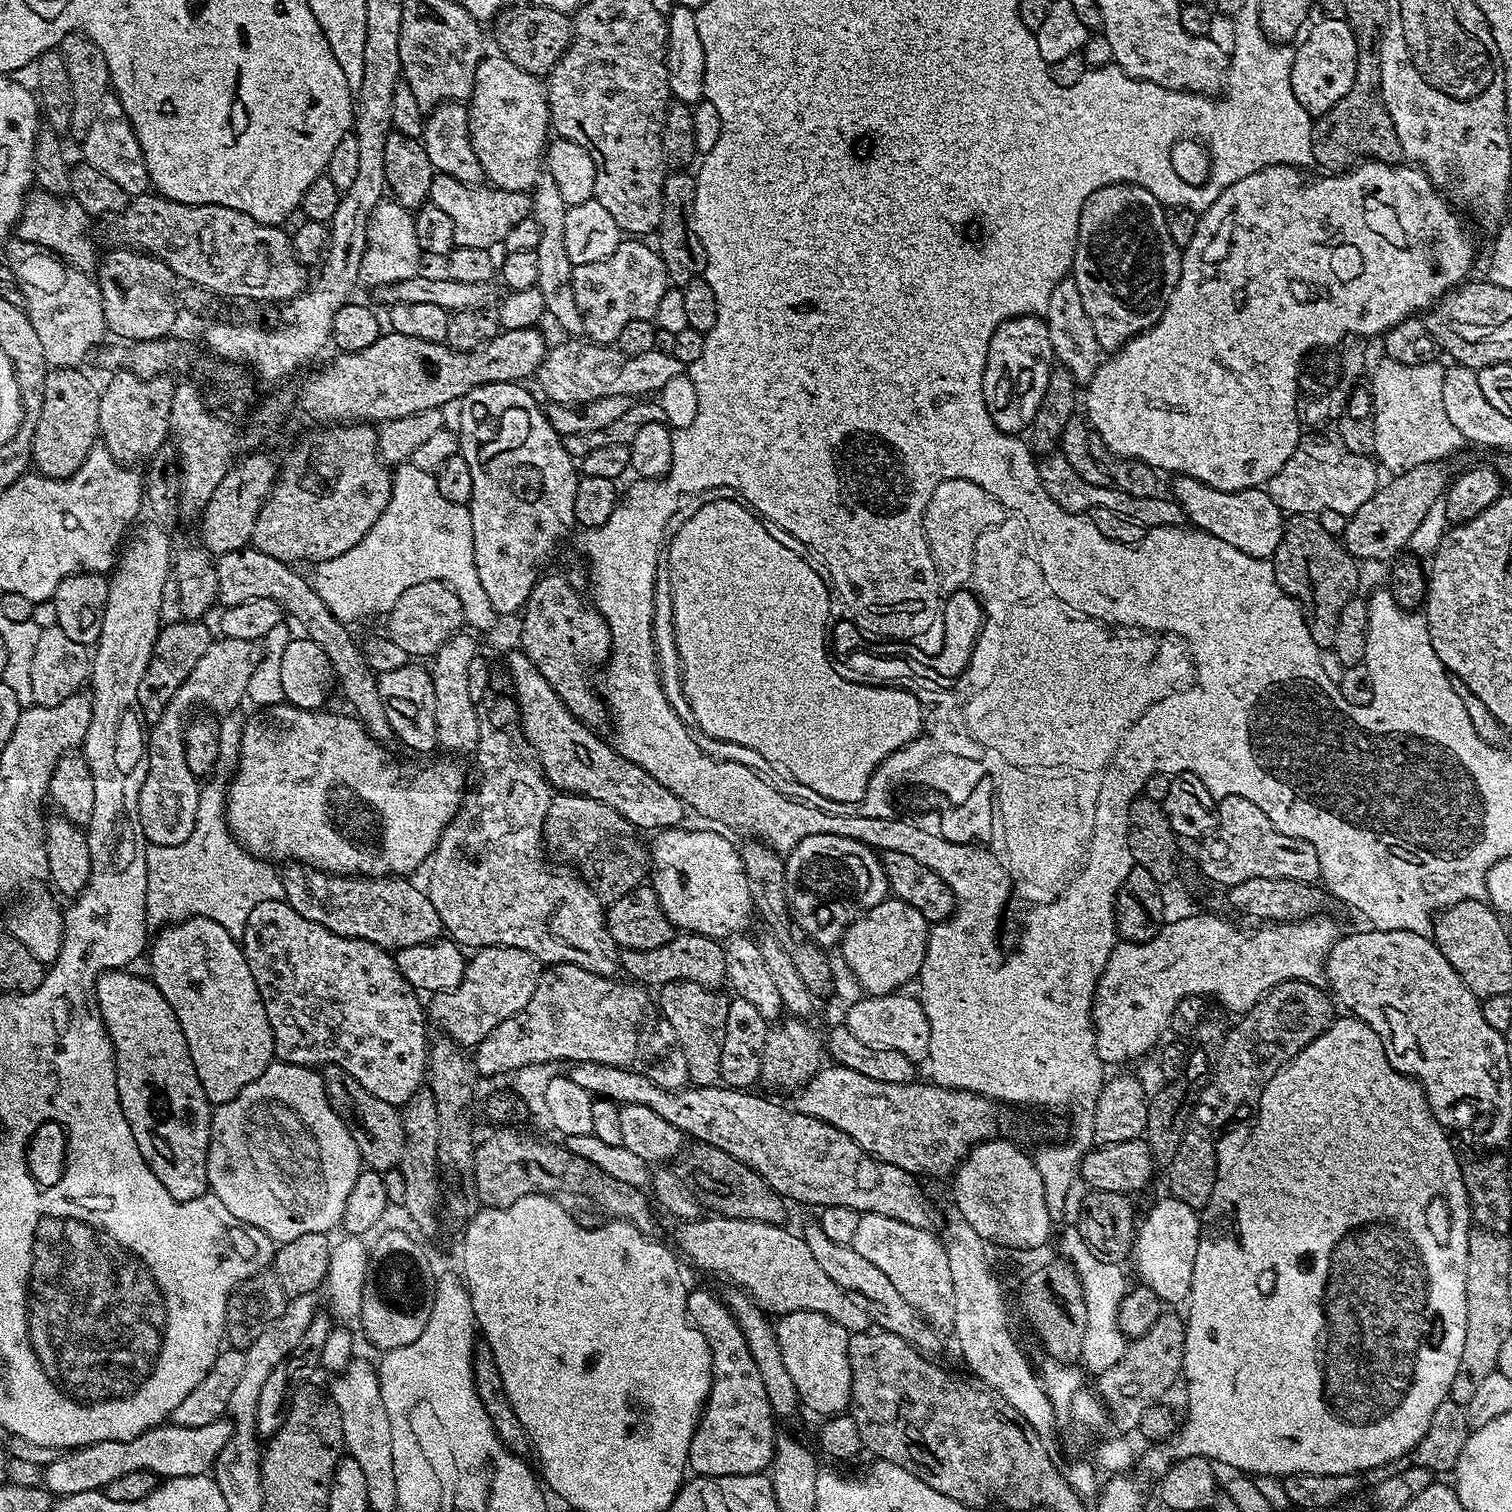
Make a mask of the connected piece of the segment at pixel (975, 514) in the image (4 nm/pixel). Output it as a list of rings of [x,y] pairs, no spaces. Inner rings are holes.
[[[947,480],[939,484],[924,512],[929,536],[933,538],[937,551],[937,563],[941,564],[940,572],[944,572],[944,584],[948,584],[948,588],[960,588],[960,584],[972,584],[972,588],[979,588],[975,581],[980,536],[988,536],[988,532],[1004,528],[1004,524],[1013,520],[1016,513],[1009,512],[1000,501],[992,504],[980,488],[972,488],[969,480]]]

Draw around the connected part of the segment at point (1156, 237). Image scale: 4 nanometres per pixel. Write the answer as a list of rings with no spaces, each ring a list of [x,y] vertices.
[[[1137,184],[1102,186],[1097,192],[1090,194],[1086,206],[1082,206],[1070,279],[1078,286],[1078,294],[1082,294],[1082,306],[1086,306],[1086,314],[1090,318],[1090,326],[1094,326],[1094,334],[1098,334],[1098,342],[1105,353],[1111,354],[1115,352],[1128,340],[1132,340],[1138,334],[1142,334],[1147,328],[1153,328],[1158,322],[1158,318],[1162,318],[1162,314],[1166,310],[1166,302],[1170,302],[1170,294],[1174,294],[1174,286],[1178,286],[1182,249],[1174,242],[1174,238],[1170,238],[1170,230],[1166,230],[1165,211],[1164,205],[1158,202],[1158,198],[1154,198],[1154,194],[1150,194],[1150,190],[1146,190]]]

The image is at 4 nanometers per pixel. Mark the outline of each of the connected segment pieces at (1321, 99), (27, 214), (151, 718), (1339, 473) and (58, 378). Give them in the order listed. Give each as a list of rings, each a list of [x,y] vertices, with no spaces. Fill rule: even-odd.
[[[1324,18],[1307,29],[1306,35],[1299,41],[1300,48],[1295,49],[1293,70],[1290,73],[1291,85],[1299,102],[1313,117],[1328,115],[1328,112],[1346,94],[1350,94],[1350,86],[1354,86],[1356,63],[1358,62],[1358,46],[1352,33],[1352,27],[1343,18]]]
[[[41,188],[33,189],[25,199],[23,214],[17,220],[14,234],[17,239],[34,242],[50,252],[55,252],[73,267],[91,273],[98,264],[98,252],[90,238],[92,218],[71,196],[64,199],[51,195]]]
[[[176,618],[173,624],[165,623],[154,642],[154,650],[150,662],[146,666],[146,674],[142,674],[142,682],[138,682],[138,707],[145,725],[151,726],[162,718],[162,710],[174,698],[178,686],[186,682],[190,670],[198,663],[198,658],[206,654],[208,647],[214,642],[214,635],[200,620]]]
[[[1304,438],[1294,454],[1290,454],[1286,466],[1282,466],[1279,474],[1268,480],[1266,490],[1285,514],[1337,512],[1341,518],[1347,518],[1353,516],[1358,506],[1369,500],[1380,487],[1382,477],[1379,471],[1381,469],[1372,456],[1351,452],[1339,439]]]
[[[54,368],[45,371],[42,406],[38,414],[38,426],[34,426],[31,463],[42,476],[55,480],[77,472],[86,462],[90,450],[97,447],[98,402],[101,389],[92,385],[90,377],[80,368]]]

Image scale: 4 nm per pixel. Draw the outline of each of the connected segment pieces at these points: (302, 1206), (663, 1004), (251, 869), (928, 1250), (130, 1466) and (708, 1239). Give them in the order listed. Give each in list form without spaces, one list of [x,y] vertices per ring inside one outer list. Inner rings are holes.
[[[274,1062],[261,1076],[254,1078],[254,1082],[250,1082],[250,1086],[246,1086],[246,1090],[238,1094],[238,1098],[215,1105],[208,1143],[208,1186],[211,1195],[216,1196],[218,1202],[222,1202],[222,1206],[226,1206],[230,1214],[234,1214],[234,1218],[262,1230],[271,1240],[275,1240],[277,1245],[290,1242],[294,1238],[302,1238],[302,1234],[328,1234],[331,1233],[331,1228],[339,1229],[344,1219],[346,1198],[350,1198],[350,1190],[354,1190],[354,1182],[358,1182],[361,1171],[360,1146],[356,1143],[353,1129],[334,1110],[328,1097],[328,1085],[324,1083],[323,1075],[315,1067]]]
[[[685,980],[661,984],[658,992],[660,992],[659,1015],[668,1020],[670,1026],[674,1026],[674,1034],[680,1043],[679,1055],[684,1055],[683,1071],[687,1079],[697,1088],[713,1087],[720,1080],[729,997],[723,996],[723,991],[698,986],[698,982]]]
[[[209,779],[200,789],[194,834],[186,842],[178,846],[148,845],[146,910],[149,921],[156,926],[201,916],[218,922],[218,926],[240,938],[254,906],[284,899],[284,882],[271,863],[251,856],[232,836],[226,819],[226,784],[216,779]]]
[[[865,1212],[850,1246],[862,1254],[866,1262],[874,1262],[874,1266],[894,1282],[898,1294],[902,1294],[933,1328],[948,1330],[954,1322],[954,1278],[950,1276],[950,1262],[941,1237],[939,1240],[930,1233],[928,1228],[910,1226],[898,1222],[898,1218]]]
[[[224,1418],[210,1422],[210,1426],[178,1426],[165,1422],[133,1440],[107,1440],[87,1444],[85,1448],[61,1451],[54,1462],[43,1465],[42,1484],[53,1497],[63,1498],[107,1489],[114,1478],[122,1478],[122,1474],[134,1474],[138,1470],[170,1480],[202,1476],[215,1469],[218,1454],[224,1449],[229,1435],[230,1424]]]
[[[715,1214],[675,1226],[675,1247],[681,1253],[684,1251],[698,1267],[729,1280],[732,1286],[739,1286],[765,1314],[779,1318],[791,1312],[813,1312],[838,1322],[849,1334],[869,1331],[869,1309],[853,1293],[832,1281],[822,1266],[814,1262],[814,1254],[810,1254],[810,1246],[803,1235],[795,1236],[779,1224]]]

